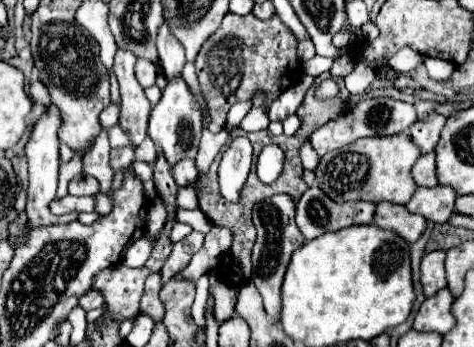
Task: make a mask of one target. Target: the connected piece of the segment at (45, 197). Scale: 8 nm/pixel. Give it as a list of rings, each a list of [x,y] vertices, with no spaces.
[[[51,105],[39,119],[35,131],[31,133],[31,139],[25,147],[27,151],[27,161],[29,161],[29,181],[27,181],[27,217],[31,227],[45,227],[45,225],[59,225],[77,220],[79,213],[60,216],[53,215],[49,211],[49,203],[55,199],[57,193],[57,175],[59,175],[59,139],[57,139],[57,127],[61,121],[57,119],[57,109]]]

